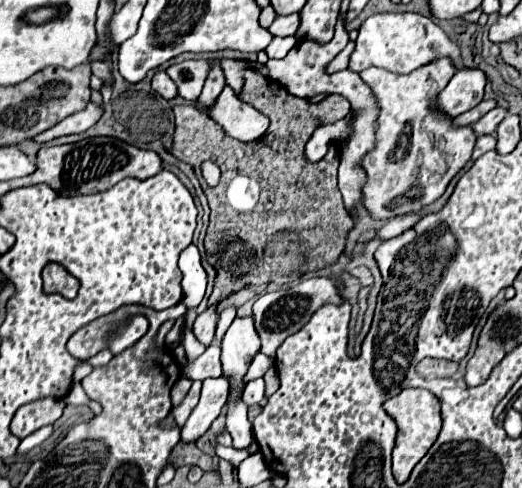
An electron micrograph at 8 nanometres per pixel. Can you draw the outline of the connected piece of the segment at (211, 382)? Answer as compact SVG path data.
M209 377L203 381L201 401L193 409L187 423L181 427L183 441L197 441L211 427L211 423L219 417L221 407L227 401L227 393L229 383L225 377Z

